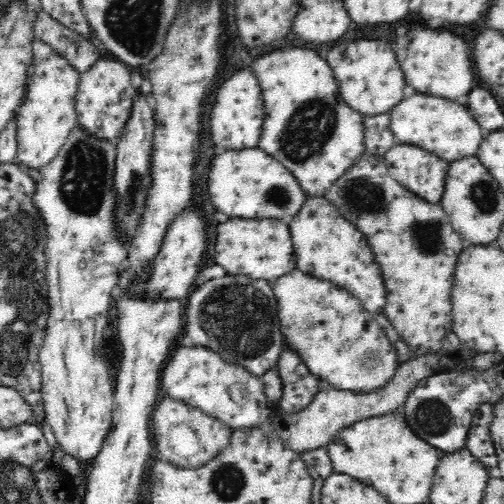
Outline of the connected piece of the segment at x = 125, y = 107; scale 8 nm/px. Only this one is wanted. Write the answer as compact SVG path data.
M103 53L84 72L81 72L76 96L77 123L84 125L92 135L117 141L130 116L136 90L130 83L128 64Z

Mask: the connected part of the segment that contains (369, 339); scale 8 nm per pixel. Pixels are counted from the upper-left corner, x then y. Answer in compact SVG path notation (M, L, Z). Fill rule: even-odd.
M292 270L282 276L274 284L274 294L278 298L281 328L285 342L298 352L310 372L321 379L328 380L330 386L338 390L364 390L368 392L374 386L380 386L392 378L398 368L398 359L386 334L382 331L375 316L364 311L360 301L352 294L336 284L328 284L326 280L318 280L314 276L306 276L300 270Z

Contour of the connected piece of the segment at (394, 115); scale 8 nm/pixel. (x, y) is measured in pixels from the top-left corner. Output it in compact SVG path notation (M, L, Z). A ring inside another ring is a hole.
M416 92L392 108L390 118L390 129L398 143L418 145L449 163L475 156L485 137L483 128L464 102L443 96Z

